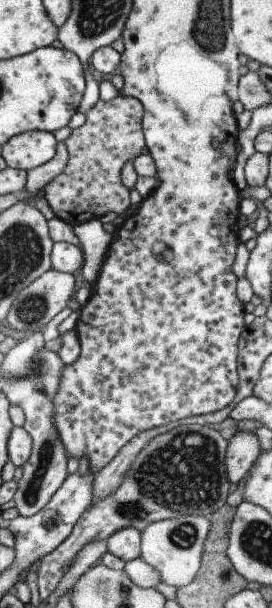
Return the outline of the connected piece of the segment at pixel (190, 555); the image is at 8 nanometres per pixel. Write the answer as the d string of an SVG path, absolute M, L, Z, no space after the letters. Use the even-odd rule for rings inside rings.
M202 516L154 521L139 532L139 557L159 573L160 581L177 588L192 582L198 572L210 522Z

